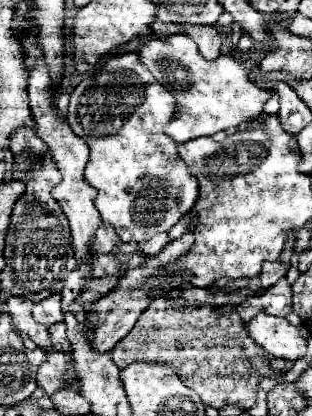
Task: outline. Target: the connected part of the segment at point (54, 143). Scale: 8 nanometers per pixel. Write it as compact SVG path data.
M26 32L22 38L24 50L26 50L26 66L30 72L30 80L28 80L28 96L30 96L30 108L36 120L36 134L42 138L42 142L48 146L48 152L52 156L52 160L56 162L56 168L62 174L62 182L52 190L52 198L56 198L56 202L60 204L60 208L64 210L66 218L70 220L70 228L72 228L72 242L74 242L74 250L76 250L76 258L80 260L80 266L68 274L66 282L64 282L64 290L62 290L62 302L64 306L74 304L78 292L82 290L86 276L90 274L90 254L84 248L90 238L94 236L94 232L100 226L100 212L94 206L94 198L96 198L96 190L84 180L84 166L88 162L88 146L72 132L72 128L68 126L66 120L62 120L58 116L58 108L56 108L56 90L52 90L50 86L50 74L46 70L46 62L44 56L40 54L40 46L36 44L36 36L32 32Z

